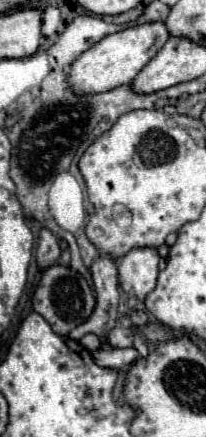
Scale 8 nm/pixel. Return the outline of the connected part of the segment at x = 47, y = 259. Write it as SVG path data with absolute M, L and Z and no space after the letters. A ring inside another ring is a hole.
M41 229L39 241L37 241L37 263L39 267L49 267L53 265L61 255L61 247L59 247L59 239L53 237L53 233L49 233L49 229Z

